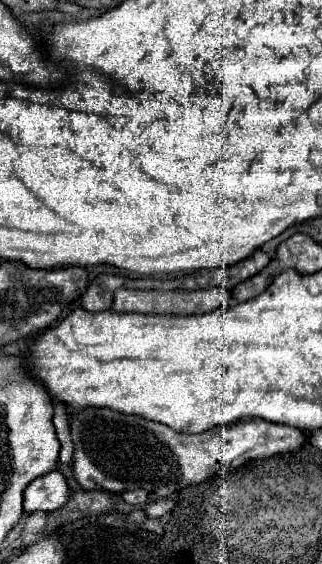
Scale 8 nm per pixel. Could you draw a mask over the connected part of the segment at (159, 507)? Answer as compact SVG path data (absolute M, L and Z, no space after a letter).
M162 498L162 500L154 500L150 506L146 506L146 512L150 514L150 516L164 516L166 512L170 512L172 508L176 506L176 500L172 500L172 498Z

